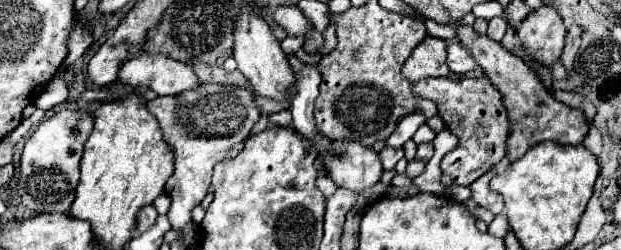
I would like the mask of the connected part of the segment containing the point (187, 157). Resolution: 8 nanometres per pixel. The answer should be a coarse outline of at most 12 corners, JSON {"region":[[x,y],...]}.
{"region":[[199,84],[147,110],[175,154],[175,230],[259,120],[249,88]]}

